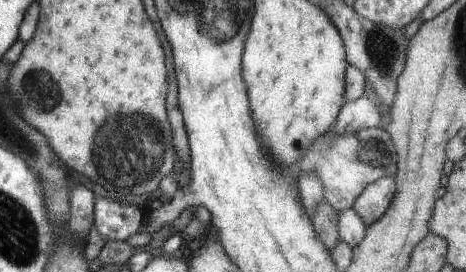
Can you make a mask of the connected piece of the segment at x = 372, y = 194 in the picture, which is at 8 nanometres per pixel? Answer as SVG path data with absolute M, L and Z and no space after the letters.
M382 176L379 180L371 182L365 190L355 199L353 210L359 218L369 226L377 222L391 204L395 196L396 182L394 176Z

